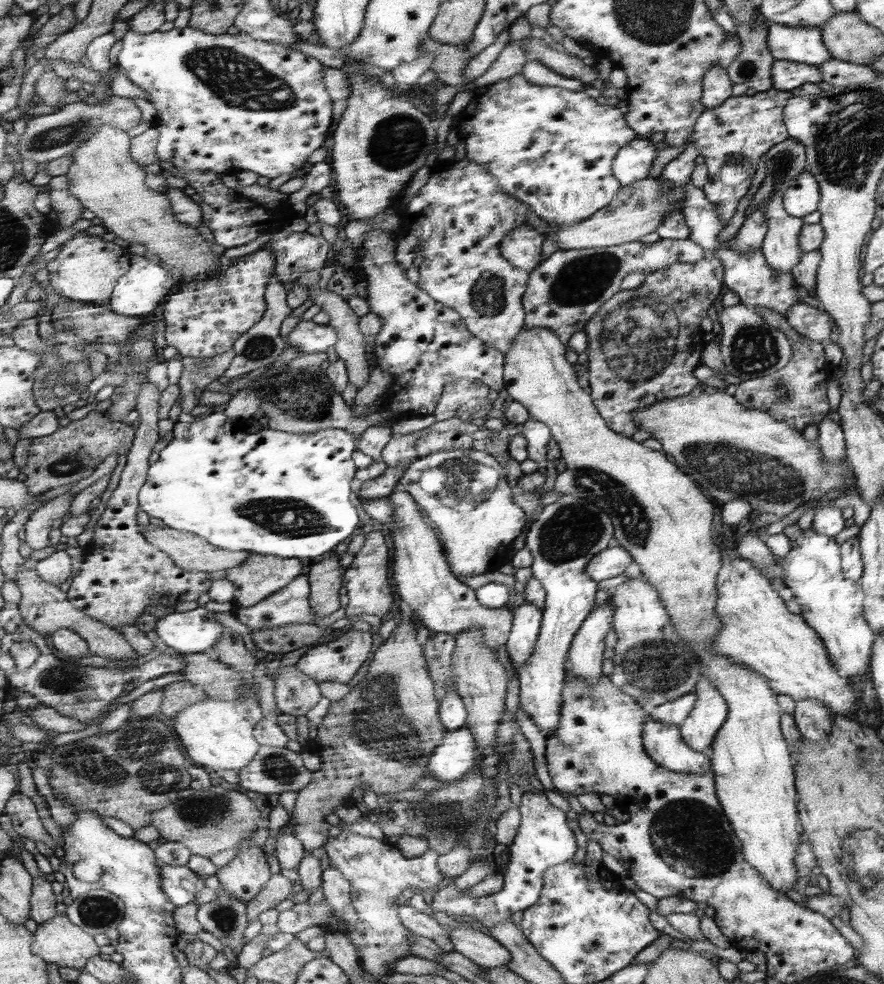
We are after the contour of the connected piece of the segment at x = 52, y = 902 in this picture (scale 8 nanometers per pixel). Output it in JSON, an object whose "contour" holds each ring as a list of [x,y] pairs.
{"contour":[[[36,870],[35,873],[37,877],[35,878],[35,895],[31,898],[31,915],[34,922],[42,924],[60,912],[60,908],[56,908],[56,904],[60,904],[60,896],[56,896],[56,884],[52,884],[52,880],[47,880],[46,874]]]}

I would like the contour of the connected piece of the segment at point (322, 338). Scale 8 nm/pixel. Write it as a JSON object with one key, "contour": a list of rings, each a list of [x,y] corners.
{"contour":[[[304,319],[294,327],[288,343],[301,353],[316,353],[327,351],[330,346],[335,347],[338,341],[339,334],[332,326]]]}

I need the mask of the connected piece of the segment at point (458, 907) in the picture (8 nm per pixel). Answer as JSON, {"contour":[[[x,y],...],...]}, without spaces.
{"contour":[[[524,791],[518,810],[521,822],[516,837],[507,845],[508,866],[506,870],[495,871],[502,874],[502,889],[489,895],[472,896],[470,889],[460,890],[452,882],[434,893],[431,903],[434,911],[446,912],[447,920],[454,919],[455,916],[473,917],[482,927],[490,929],[501,920],[511,918],[514,912],[525,911],[539,902],[548,868],[568,862],[579,847],[574,840],[574,832],[566,826],[564,812],[554,808],[544,795]]]}

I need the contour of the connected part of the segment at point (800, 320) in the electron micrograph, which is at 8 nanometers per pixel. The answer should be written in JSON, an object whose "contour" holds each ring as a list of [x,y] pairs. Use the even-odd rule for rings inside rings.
{"contour":[[[801,301],[797,302],[785,315],[792,328],[802,337],[826,343],[835,322],[821,308],[815,308]]]}

